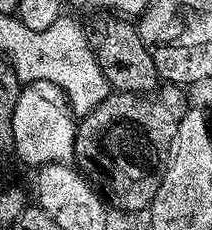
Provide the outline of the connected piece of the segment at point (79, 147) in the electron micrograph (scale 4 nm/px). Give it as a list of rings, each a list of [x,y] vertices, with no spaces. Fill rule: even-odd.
[[[162,85],[149,95],[111,93],[92,113],[81,116],[75,133],[74,154],[79,160],[101,151],[106,155],[113,151],[118,154],[118,159],[100,160],[98,167],[106,174],[111,189],[118,191],[114,203],[120,210],[145,212],[156,197],[168,169],[172,139],[188,108],[182,91],[178,85]]]

